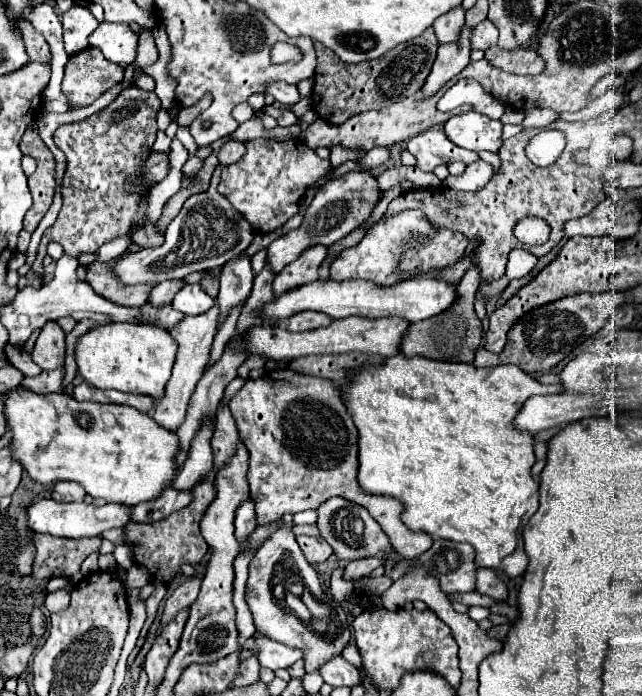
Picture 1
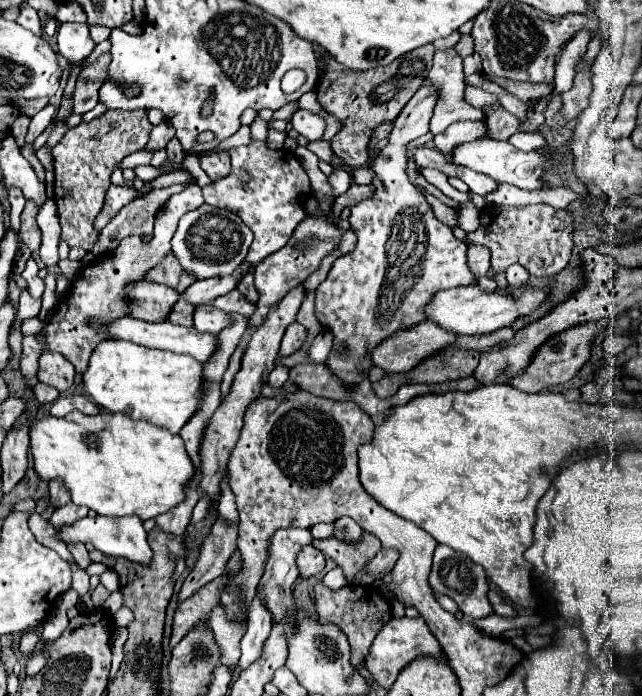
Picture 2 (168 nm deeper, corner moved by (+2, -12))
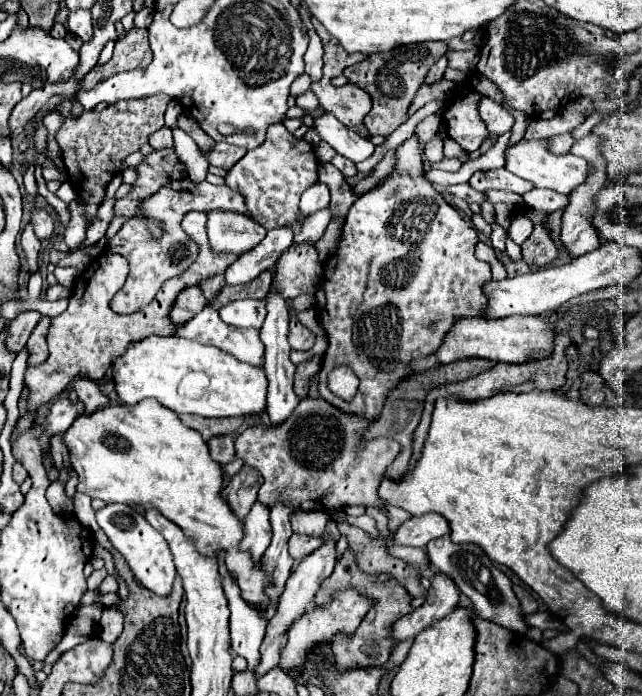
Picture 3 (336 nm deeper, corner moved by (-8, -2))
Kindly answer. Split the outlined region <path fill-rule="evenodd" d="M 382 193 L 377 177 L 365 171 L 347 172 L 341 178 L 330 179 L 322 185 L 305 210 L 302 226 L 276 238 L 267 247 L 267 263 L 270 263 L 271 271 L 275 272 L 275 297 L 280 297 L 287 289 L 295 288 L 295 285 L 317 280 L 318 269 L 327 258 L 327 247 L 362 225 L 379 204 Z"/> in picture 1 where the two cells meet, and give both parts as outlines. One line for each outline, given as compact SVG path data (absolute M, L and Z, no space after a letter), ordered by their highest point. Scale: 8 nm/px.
M351 171L341 178L328 180L321 186L305 210L302 226L276 238L267 247L267 263L270 263L271 271L280 272L286 264L296 260L308 246L325 244L326 247L330 247L343 236L350 234L372 214L375 206L379 204L378 201L382 193L377 177L374 177L370 172Z
M325 244L308 246L293 262L286 264L280 272L275 273L273 290L275 297L280 297L295 285L308 284L318 279L318 269L327 256Z

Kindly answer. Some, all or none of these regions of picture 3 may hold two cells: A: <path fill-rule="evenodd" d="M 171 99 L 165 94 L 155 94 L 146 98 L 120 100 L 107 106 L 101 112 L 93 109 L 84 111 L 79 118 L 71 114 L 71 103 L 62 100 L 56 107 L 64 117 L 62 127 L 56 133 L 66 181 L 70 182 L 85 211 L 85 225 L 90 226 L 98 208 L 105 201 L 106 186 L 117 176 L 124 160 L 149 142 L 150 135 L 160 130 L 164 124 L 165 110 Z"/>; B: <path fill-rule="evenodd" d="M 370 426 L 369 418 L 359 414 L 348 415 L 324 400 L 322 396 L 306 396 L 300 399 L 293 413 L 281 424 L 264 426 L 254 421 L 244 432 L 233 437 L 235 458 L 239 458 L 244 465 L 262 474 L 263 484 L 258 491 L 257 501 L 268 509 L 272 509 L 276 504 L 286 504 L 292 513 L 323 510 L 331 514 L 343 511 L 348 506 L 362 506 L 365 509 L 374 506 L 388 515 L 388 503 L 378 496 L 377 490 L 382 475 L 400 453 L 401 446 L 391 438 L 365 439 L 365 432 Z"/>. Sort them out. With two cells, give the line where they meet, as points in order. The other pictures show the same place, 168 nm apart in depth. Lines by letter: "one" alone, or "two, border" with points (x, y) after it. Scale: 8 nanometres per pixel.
A: one
B: one

